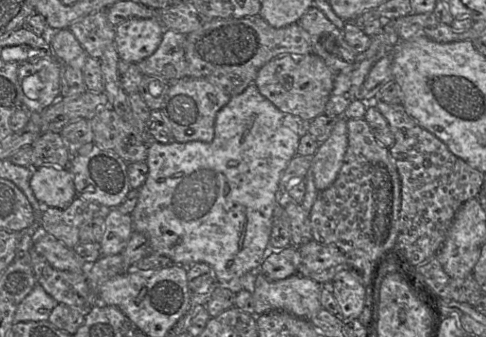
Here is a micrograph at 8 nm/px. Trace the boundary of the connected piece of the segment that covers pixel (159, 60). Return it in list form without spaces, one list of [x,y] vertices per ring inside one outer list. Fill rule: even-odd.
[[[165,29],[158,49],[148,58],[137,63],[144,76],[175,82],[187,77],[185,58],[186,35]]]

